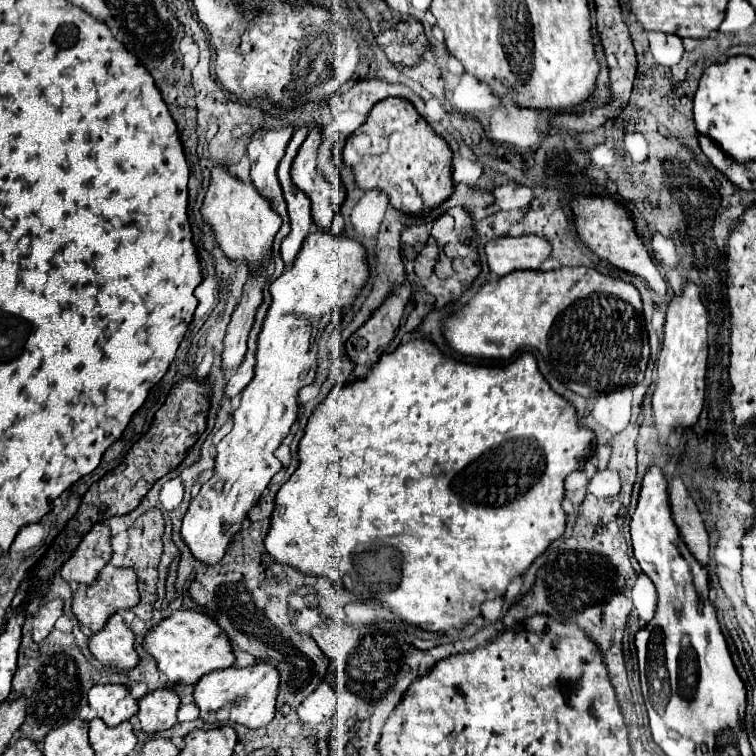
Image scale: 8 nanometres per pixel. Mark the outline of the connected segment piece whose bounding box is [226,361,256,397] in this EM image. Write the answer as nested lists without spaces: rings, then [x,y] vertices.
[[[242,361],[242,365],[236,369],[236,373],[228,379],[228,385],[226,385],[226,395],[228,397],[238,395],[250,383],[250,379],[254,375],[254,363],[256,361]]]

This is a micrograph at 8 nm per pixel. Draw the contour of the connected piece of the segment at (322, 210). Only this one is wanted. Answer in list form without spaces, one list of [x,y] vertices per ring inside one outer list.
[[[322,127],[310,129],[306,141],[302,143],[294,165],[292,181],[310,197],[311,217],[318,229],[330,229],[336,212],[339,211],[345,193],[334,193],[332,183],[318,171],[316,155],[322,143]]]

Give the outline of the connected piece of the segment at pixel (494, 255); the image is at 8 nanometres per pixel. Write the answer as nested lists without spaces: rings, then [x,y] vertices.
[[[522,235],[522,237],[498,237],[486,247],[488,267],[492,273],[504,277],[520,269],[540,269],[550,257],[550,243],[542,235]]]

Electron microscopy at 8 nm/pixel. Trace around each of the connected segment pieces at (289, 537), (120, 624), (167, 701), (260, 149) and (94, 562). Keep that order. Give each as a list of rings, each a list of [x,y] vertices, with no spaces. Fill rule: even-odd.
[[[426,337],[410,339],[394,353],[382,355],[366,377],[346,385],[336,385],[332,393],[314,409],[298,445],[300,465],[288,483],[284,483],[276,493],[276,509],[272,513],[272,525],[266,537],[266,551],[278,563],[292,565],[306,575],[328,577],[334,585],[342,585],[352,593],[382,593],[384,603],[394,615],[412,625],[420,625],[426,631],[466,627],[480,617],[480,605],[486,599],[504,595],[510,581],[516,575],[522,575],[530,563],[564,533],[566,513],[560,505],[564,499],[564,479],[572,471],[580,469],[592,451],[594,431],[578,423],[574,405],[548,385],[532,353],[522,353],[506,365],[470,365],[440,353],[438,347]],[[384,545],[392,545],[400,553],[390,561],[388,557],[382,559],[378,549]]]
[[[118,613],[108,619],[102,631],[94,633],[90,651],[106,667],[134,669],[140,663],[140,655],[134,649],[134,631]]]
[[[156,689],[148,695],[144,695],[138,701],[138,721],[140,721],[140,729],[144,733],[160,733],[164,729],[170,729],[172,725],[176,725],[176,711],[178,711],[180,699],[174,691],[170,689]]]
[[[286,125],[286,127],[282,127],[282,129],[256,129],[256,131],[252,133],[250,145],[248,145],[248,155],[250,155],[250,163],[252,163],[252,169],[250,169],[252,183],[256,185],[256,189],[260,191],[260,195],[264,195],[264,197],[272,203],[272,207],[280,213],[280,217],[282,217],[282,227],[280,227],[280,231],[278,231],[278,235],[276,235],[276,239],[274,239],[274,245],[272,245],[274,273],[270,275],[268,283],[274,281],[274,279],[278,279],[278,277],[282,275],[282,271],[284,271],[284,261],[282,261],[282,257],[280,257],[280,243],[282,243],[282,239],[290,233],[290,223],[288,223],[286,201],[284,201],[284,195],[282,195],[282,189],[280,189],[280,181],[276,181],[276,165],[278,165],[280,159],[284,157],[284,149],[286,149],[286,145],[288,145],[292,133],[294,133],[294,127],[292,127],[292,125]]]
[[[94,525],[92,531],[76,547],[72,557],[60,567],[60,575],[68,583],[92,585],[110,557],[110,529],[106,525]]]

